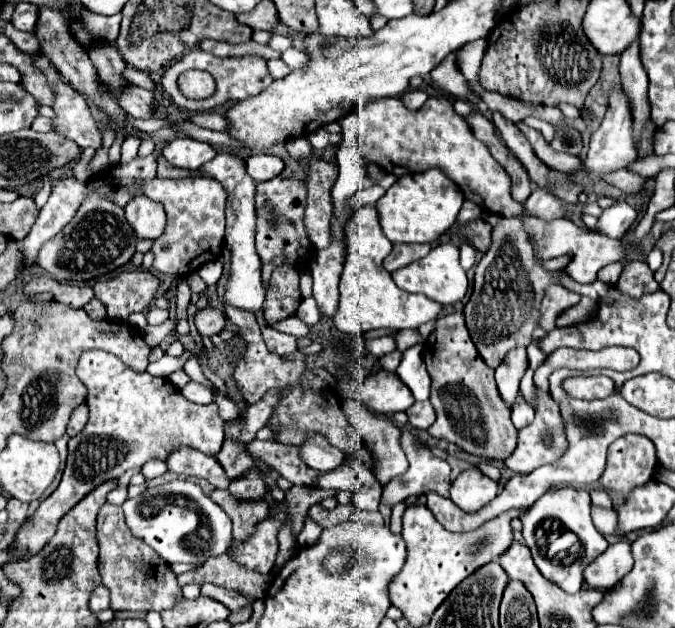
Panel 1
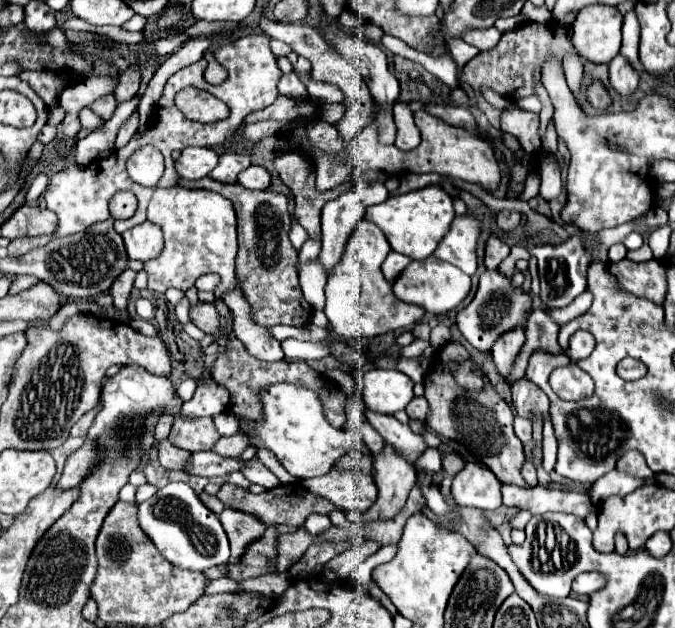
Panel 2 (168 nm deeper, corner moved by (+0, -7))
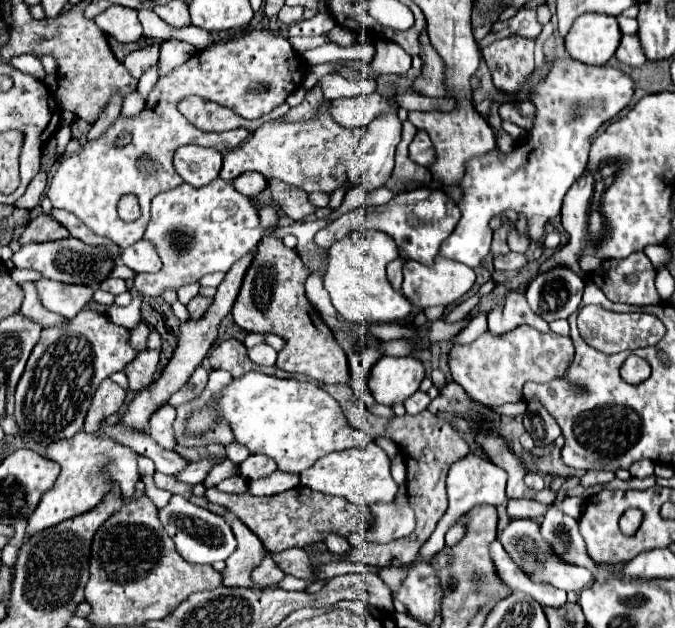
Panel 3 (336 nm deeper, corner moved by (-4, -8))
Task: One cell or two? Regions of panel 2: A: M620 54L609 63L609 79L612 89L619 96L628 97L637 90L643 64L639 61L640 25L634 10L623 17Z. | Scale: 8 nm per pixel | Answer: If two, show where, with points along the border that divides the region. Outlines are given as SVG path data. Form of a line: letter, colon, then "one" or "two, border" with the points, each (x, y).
A: two, border (620, 54), (630, 63), (639, 72)

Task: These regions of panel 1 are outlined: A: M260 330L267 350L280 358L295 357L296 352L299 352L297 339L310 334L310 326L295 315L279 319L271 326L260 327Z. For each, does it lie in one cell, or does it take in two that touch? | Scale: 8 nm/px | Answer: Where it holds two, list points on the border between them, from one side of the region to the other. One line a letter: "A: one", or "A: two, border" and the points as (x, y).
A: two, border (271, 327), (279, 331), (291, 333), (297, 338)

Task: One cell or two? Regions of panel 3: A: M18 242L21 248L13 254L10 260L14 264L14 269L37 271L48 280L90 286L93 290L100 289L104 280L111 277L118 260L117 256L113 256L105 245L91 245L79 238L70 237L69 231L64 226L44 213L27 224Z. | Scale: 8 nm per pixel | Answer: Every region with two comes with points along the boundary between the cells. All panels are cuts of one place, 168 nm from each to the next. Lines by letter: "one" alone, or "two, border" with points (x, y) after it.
A: two, border (69, 237), (26, 243), (21, 246)

